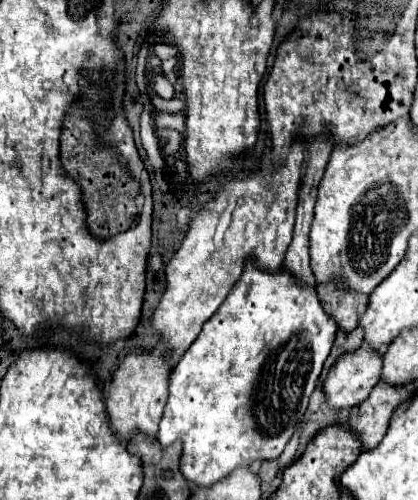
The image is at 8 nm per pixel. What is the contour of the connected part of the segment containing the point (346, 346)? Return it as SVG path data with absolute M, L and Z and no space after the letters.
M355 328L353 332L337 332L335 342L333 342L333 350L331 350L331 354L325 360L323 370L319 377L320 383L323 383L331 366L337 362L339 356L349 354L349 352L355 352L357 348L361 348L361 344L363 344L363 330L361 328Z

